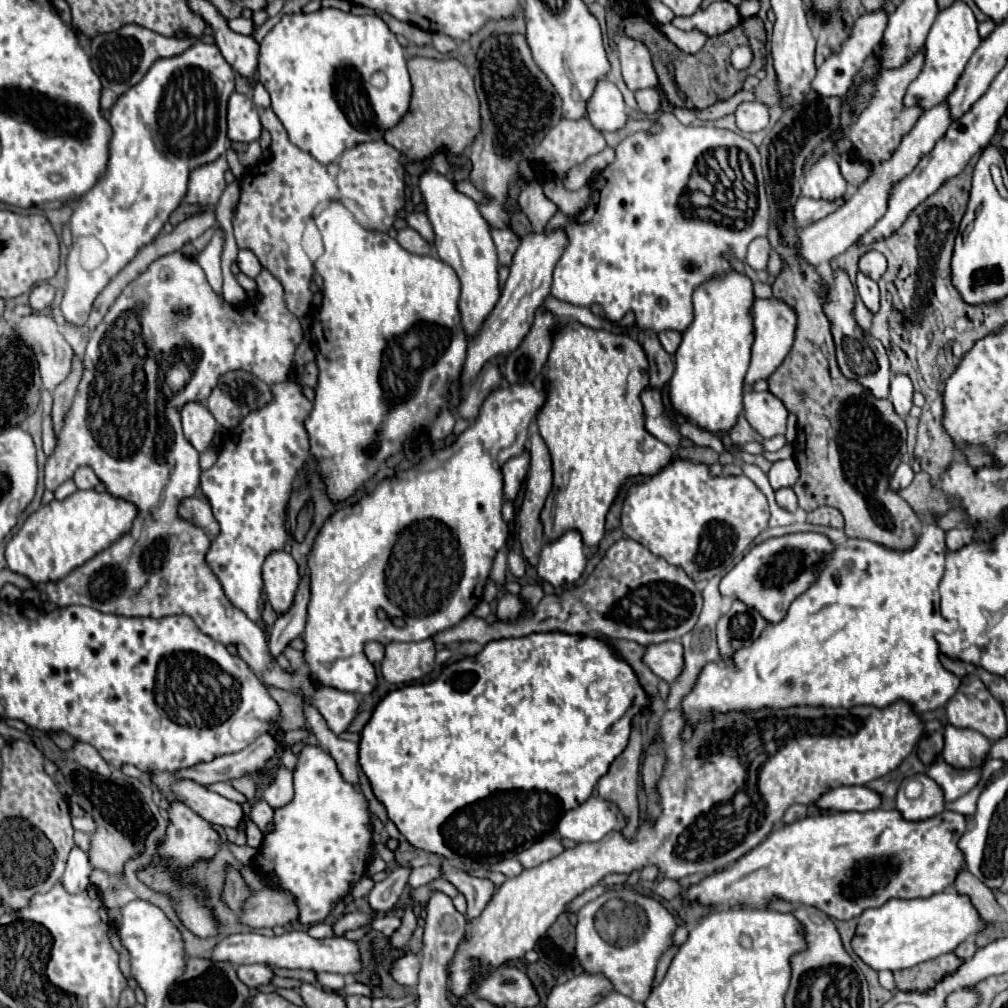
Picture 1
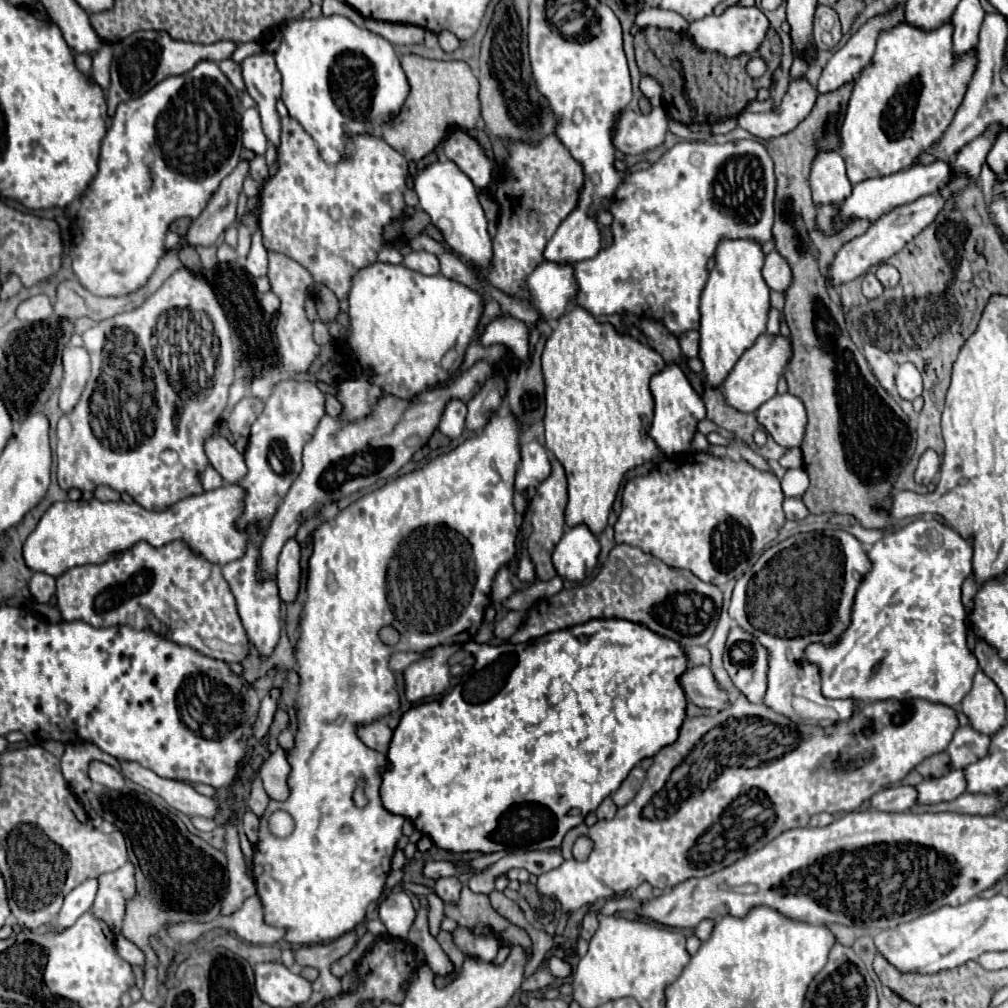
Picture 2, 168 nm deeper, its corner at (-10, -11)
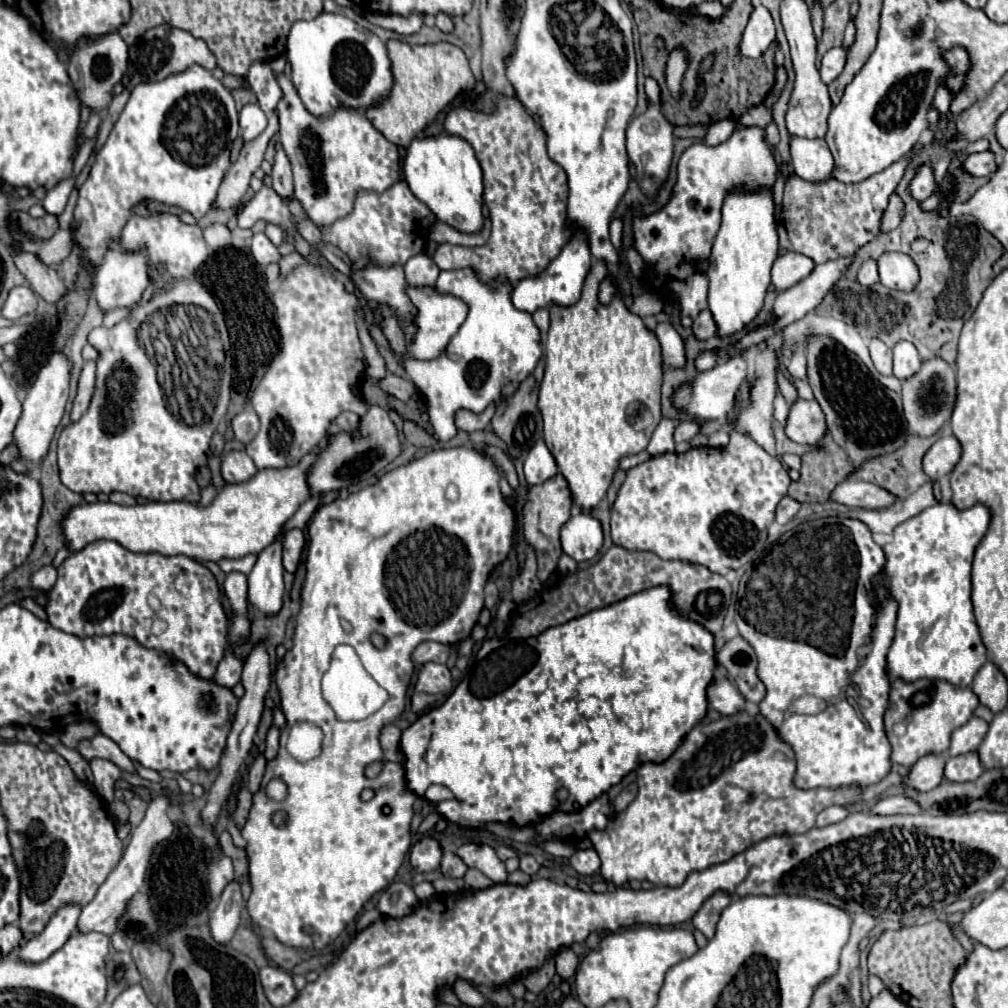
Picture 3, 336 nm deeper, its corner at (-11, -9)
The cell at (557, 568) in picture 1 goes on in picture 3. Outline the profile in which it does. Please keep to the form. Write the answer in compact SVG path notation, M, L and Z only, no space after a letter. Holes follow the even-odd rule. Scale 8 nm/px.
M589 513L573 515L561 527L561 547L577 563L593 559L603 545L603 531L595 517Z

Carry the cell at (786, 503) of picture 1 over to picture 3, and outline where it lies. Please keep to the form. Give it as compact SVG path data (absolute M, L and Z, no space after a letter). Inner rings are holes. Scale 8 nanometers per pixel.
M783 497L781 503L777 505L777 521L779 521L779 523L791 521L791 519L797 515L799 509L801 509L801 503L799 503L799 501L795 501L795 499L791 499L791 497Z

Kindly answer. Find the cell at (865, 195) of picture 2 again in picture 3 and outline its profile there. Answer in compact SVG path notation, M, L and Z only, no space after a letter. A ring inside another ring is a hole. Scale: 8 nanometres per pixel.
M985 151L985 153L973 153L969 155L963 163L961 163L961 171L973 175L973 177L985 177L991 175L997 169L993 153Z

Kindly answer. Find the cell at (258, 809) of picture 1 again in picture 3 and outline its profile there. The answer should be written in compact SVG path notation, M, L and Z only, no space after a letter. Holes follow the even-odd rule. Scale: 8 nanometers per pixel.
M259 755L259 757L253 761L253 765L251 765L251 769L249 769L249 783L247 783L247 787L249 787L251 793L257 793L257 791L259 791L259 785L261 785L263 773L265 773L265 765L267 765L267 761L265 761L263 755Z

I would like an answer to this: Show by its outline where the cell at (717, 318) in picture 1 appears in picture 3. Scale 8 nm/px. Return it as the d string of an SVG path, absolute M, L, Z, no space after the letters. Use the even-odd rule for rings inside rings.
M773 191L733 193L723 203L723 221L713 241L709 257L709 311L717 325L719 337L733 337L749 327L759 311L771 285L771 265L777 257L777 221L773 217Z

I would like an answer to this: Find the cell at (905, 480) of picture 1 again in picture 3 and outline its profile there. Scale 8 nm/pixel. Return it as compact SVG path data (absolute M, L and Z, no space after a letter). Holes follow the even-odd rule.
M943 435L925 453L925 457L923 457L923 471L933 481L943 479L943 477L947 477L953 471L953 467L957 465L959 457L961 457L959 441L955 441L953 435Z

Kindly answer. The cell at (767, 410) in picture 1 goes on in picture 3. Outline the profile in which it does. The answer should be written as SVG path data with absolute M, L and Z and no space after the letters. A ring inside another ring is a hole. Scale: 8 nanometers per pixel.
M795 399L785 421L785 435L795 443L817 445L825 433L825 417L817 401Z

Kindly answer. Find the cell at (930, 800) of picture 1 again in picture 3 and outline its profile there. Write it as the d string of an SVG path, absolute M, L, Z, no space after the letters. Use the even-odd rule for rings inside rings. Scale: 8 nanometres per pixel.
M965 753L959 757L951 757L945 763L945 781L953 783L965 783L965 781L975 781L983 773L983 767L979 765L977 753Z

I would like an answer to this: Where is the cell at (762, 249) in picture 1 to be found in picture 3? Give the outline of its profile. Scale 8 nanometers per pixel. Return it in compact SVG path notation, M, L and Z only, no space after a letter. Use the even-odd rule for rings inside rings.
M787 251L779 255L773 263L773 279L771 283L777 287L777 291L785 291L805 279L813 269L813 261L801 253Z

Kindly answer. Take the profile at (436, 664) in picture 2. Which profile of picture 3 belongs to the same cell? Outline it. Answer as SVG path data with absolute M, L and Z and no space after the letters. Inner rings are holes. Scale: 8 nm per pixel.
M427 663L421 667L415 683L415 691L411 697L411 709L415 713L421 713L429 707L433 707L439 699L449 695L453 689L453 679L447 669L447 665L439 663Z

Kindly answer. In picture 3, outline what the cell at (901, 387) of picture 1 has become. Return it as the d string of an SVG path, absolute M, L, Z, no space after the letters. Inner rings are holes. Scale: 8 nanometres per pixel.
M899 341L893 347L893 375L901 381L913 377L921 367L921 357L913 343Z

